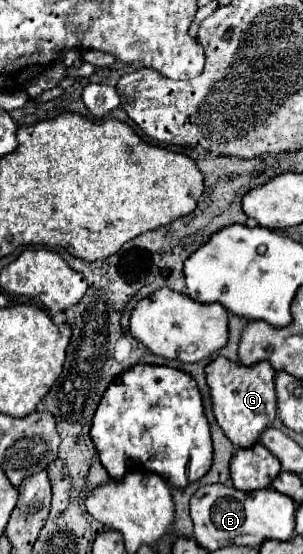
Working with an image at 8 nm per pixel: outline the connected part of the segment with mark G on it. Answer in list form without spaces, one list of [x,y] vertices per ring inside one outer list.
[[[218,356],[206,366],[206,380],[212,396],[212,410],[218,426],[228,440],[238,448],[248,448],[258,442],[264,428],[276,418],[276,394],[274,394],[274,370],[268,362],[256,362],[254,366],[236,364]]]

